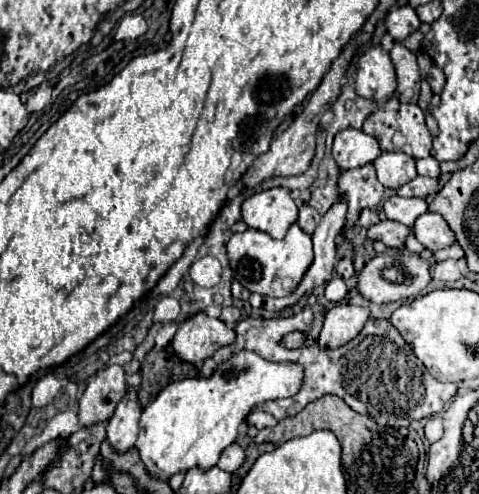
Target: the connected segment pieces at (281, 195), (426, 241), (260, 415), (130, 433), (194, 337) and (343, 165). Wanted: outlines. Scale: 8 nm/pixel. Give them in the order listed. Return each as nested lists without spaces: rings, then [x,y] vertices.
[[[270,188],[244,200],[242,218],[254,230],[268,232],[272,238],[284,238],[290,224],[298,220],[298,208],[288,190]]]
[[[426,212],[416,220],[414,234],[424,244],[424,248],[430,252],[448,248],[450,244],[456,242],[454,232],[450,230],[448,222],[444,222],[440,214],[432,214],[432,212]]]
[[[254,410],[252,414],[248,414],[248,418],[246,418],[246,424],[248,426],[256,426],[258,430],[262,430],[262,428],[266,428],[266,426],[274,426],[278,420],[272,416],[272,414],[268,414],[268,412],[262,412],[262,410]]]
[[[130,386],[126,396],[116,406],[114,416],[108,420],[108,440],[118,452],[126,452],[134,446],[138,436],[138,418],[142,414],[138,402],[138,388]]]
[[[204,312],[188,318],[180,324],[172,338],[174,352],[186,362],[204,362],[218,348],[228,346],[236,340],[236,332],[228,328],[220,318],[210,318]]]
[[[344,128],[334,136],[332,156],[340,170],[358,168],[362,164],[374,162],[382,154],[376,138],[364,134],[356,128]]]

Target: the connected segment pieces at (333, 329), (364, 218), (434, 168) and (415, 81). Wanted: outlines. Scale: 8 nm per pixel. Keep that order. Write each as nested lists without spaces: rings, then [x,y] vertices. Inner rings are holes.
[[[342,302],[326,312],[324,324],[318,336],[320,348],[338,348],[350,342],[358,332],[364,328],[366,320],[370,316],[370,310],[364,306],[354,306],[348,302]]]
[[[364,208],[364,210],[360,212],[358,224],[360,224],[362,228],[368,228],[368,226],[372,226],[372,224],[378,224],[378,222],[380,222],[380,218],[378,218],[378,214],[376,214],[374,210],[370,210],[370,208]]]
[[[432,156],[420,158],[416,162],[416,166],[418,166],[420,176],[434,176],[434,178],[440,176],[440,162],[436,162],[436,158],[432,158]]]
[[[396,42],[394,48],[390,50],[390,58],[394,62],[396,68],[396,76],[398,76],[398,88],[394,96],[400,96],[406,88],[414,90],[414,96],[410,98],[410,102],[418,100],[418,88],[420,88],[420,70],[416,64],[416,54],[410,52],[404,44]]]

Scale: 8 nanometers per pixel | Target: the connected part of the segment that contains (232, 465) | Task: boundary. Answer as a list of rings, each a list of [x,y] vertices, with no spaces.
[[[234,442],[232,446],[228,446],[222,454],[220,454],[220,462],[218,462],[218,468],[226,470],[226,472],[234,472],[242,466],[244,462],[244,450]]]

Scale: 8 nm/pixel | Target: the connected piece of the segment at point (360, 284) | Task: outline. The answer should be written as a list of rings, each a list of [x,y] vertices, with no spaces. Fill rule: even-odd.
[[[384,252],[384,254],[378,254],[376,258],[372,258],[364,270],[358,274],[358,282],[356,282],[356,290],[370,302],[376,302],[376,304],[384,304],[384,302],[396,302],[396,300],[406,300],[406,298],[416,298],[430,282],[430,272],[428,272],[430,264],[412,254],[398,254],[396,262],[392,264],[392,254],[390,252]]]

